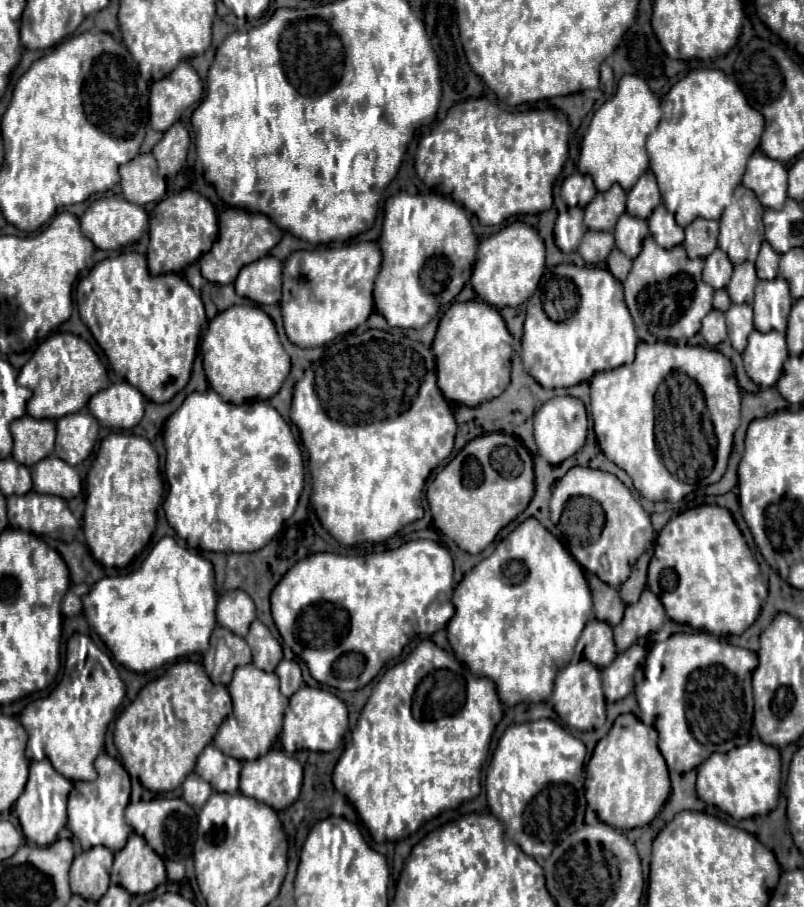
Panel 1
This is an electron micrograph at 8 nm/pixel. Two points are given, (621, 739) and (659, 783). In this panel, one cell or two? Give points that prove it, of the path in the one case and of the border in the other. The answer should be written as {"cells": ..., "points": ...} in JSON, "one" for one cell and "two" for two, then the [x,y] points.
{"cells":"one","points":[[650,756]]}

